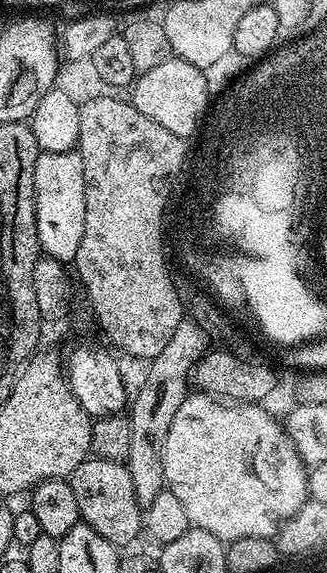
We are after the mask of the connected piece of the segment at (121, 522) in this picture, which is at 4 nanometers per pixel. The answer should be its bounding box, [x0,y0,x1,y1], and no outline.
[70,456,142,547]

